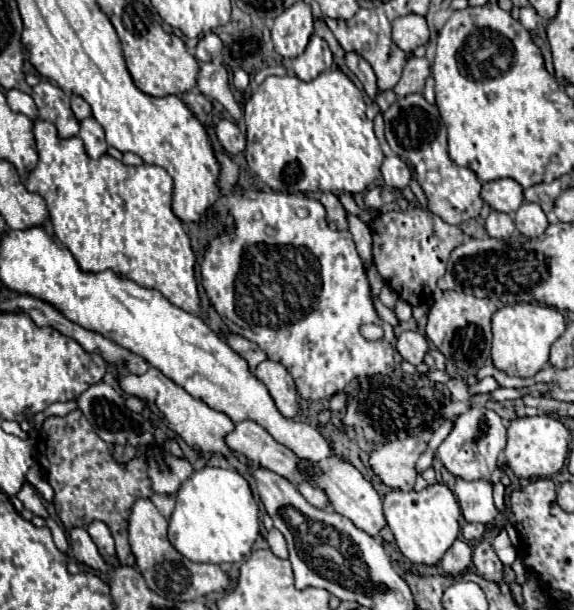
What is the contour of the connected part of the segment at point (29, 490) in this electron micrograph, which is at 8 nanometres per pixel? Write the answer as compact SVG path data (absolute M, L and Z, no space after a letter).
M25 484L25 486L23 486L23 492L19 492L19 496L17 496L17 498L23 502L25 510L33 512L35 516L49 518L49 514L47 514L47 510L45 510L45 506L43 506L43 502L41 502L41 498L39 498L37 490L35 490L31 484Z

